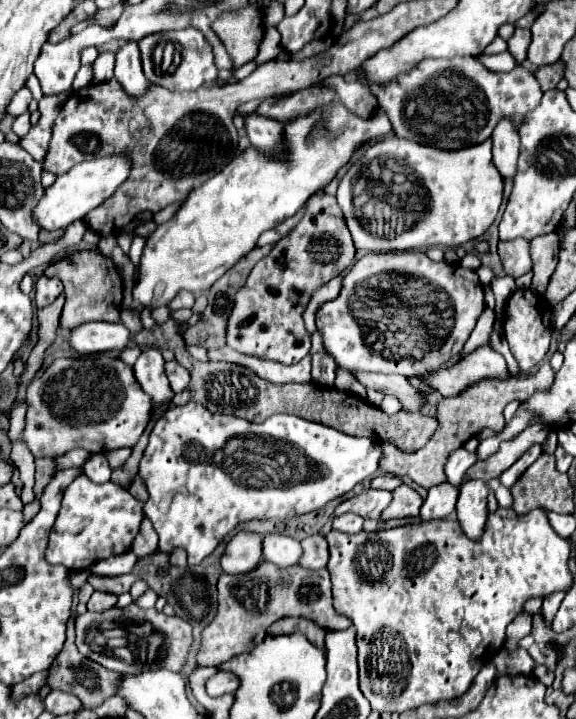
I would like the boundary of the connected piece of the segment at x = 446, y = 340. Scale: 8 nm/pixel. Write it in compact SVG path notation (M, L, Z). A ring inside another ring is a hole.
M371 252L347 272L341 294L319 308L317 326L323 330L325 348L341 368L413 378L447 366L461 352L483 308L483 286L479 286L475 270L449 262L433 262L425 252Z

